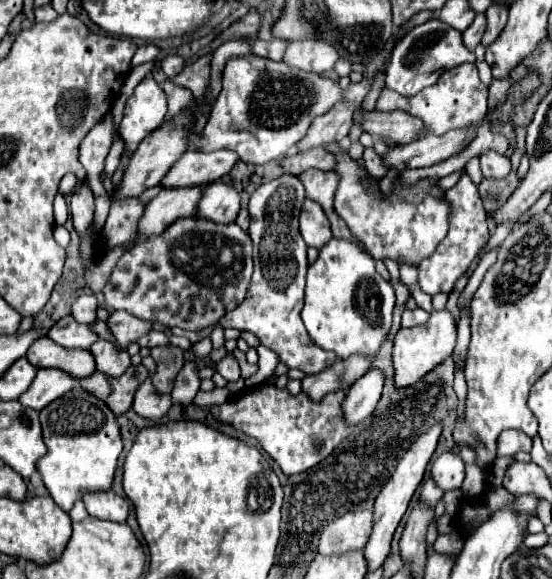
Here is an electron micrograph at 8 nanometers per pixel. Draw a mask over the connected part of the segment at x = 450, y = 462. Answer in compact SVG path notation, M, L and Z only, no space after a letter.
M447 451L433 461L431 475L441 489L459 489L465 479L465 463L459 455Z

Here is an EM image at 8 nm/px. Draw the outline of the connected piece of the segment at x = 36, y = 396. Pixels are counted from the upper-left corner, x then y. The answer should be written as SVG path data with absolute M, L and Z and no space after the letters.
M39 369L29 389L19 397L21 405L31 407L35 411L41 411L51 401L65 395L69 389L73 389L75 379L67 373L61 373L61 369Z

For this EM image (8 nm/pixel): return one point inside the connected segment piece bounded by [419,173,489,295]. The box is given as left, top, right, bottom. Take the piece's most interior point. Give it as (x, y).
(468, 231)

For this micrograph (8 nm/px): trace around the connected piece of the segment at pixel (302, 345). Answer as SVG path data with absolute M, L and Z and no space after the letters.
M281 175L269 183L259 185L249 199L251 227L249 235L253 239L253 261L255 273L247 299L233 311L225 313L219 321L223 327L233 327L239 331L251 331L261 339L261 345L273 349L283 363L291 369L301 369L307 375L319 373L321 369L333 365L337 355L333 351L323 351L317 347L303 321L301 305L307 275L307 245L299 233L297 213L301 211L305 199L305 189L301 181L293 175Z

